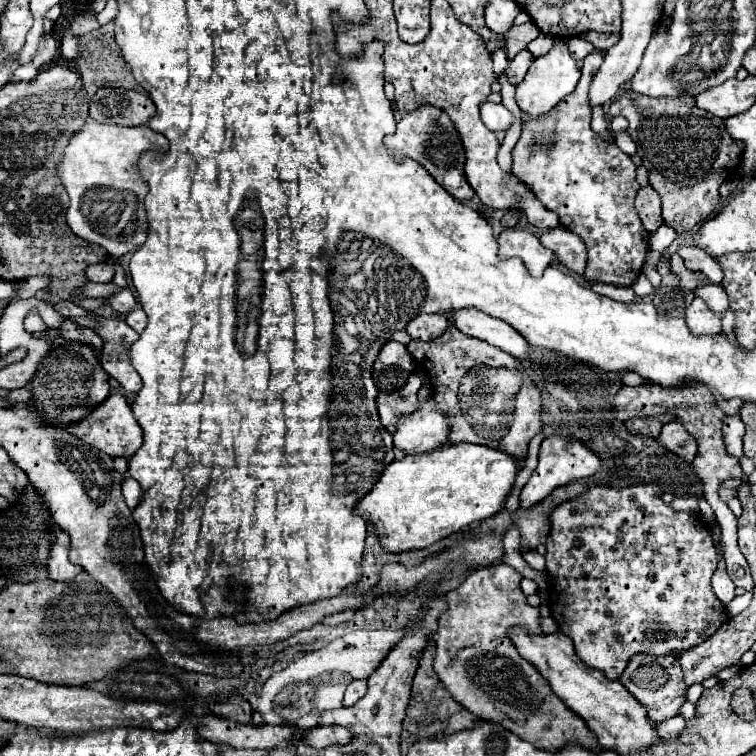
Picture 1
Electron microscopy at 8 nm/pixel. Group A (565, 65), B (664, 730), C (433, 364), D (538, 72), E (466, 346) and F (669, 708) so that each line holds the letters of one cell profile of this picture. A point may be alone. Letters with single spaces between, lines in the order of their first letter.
A D
B
C E
F

